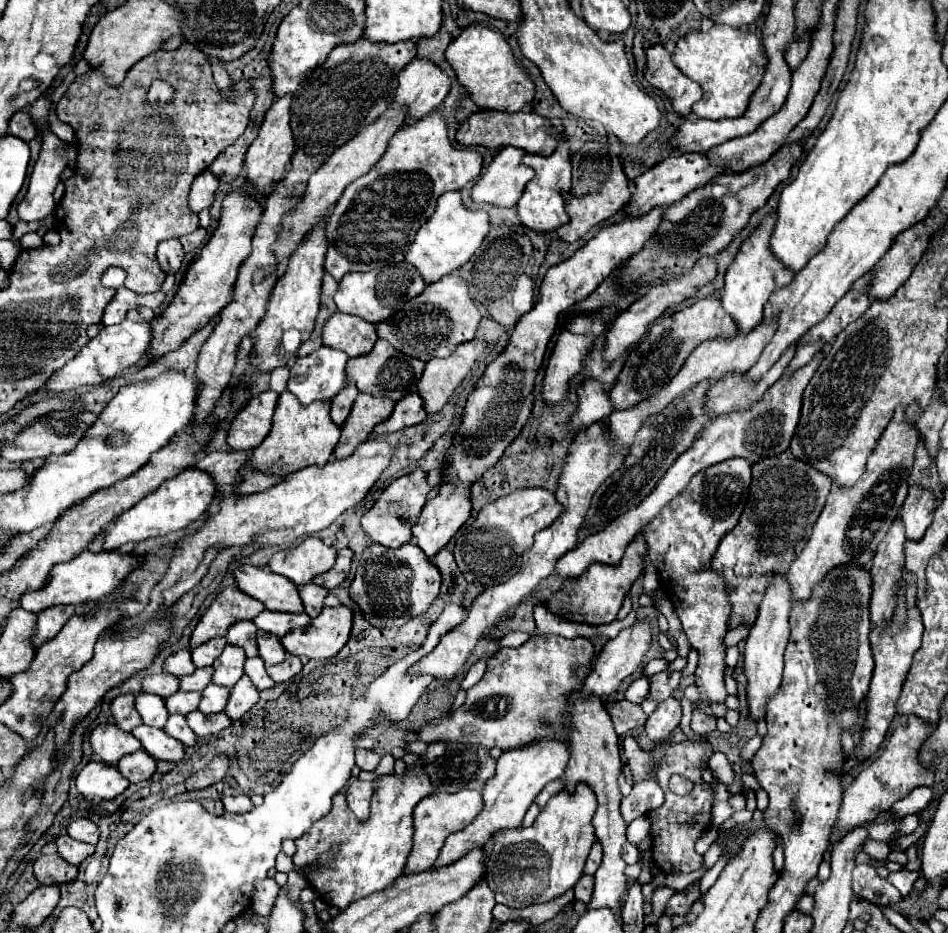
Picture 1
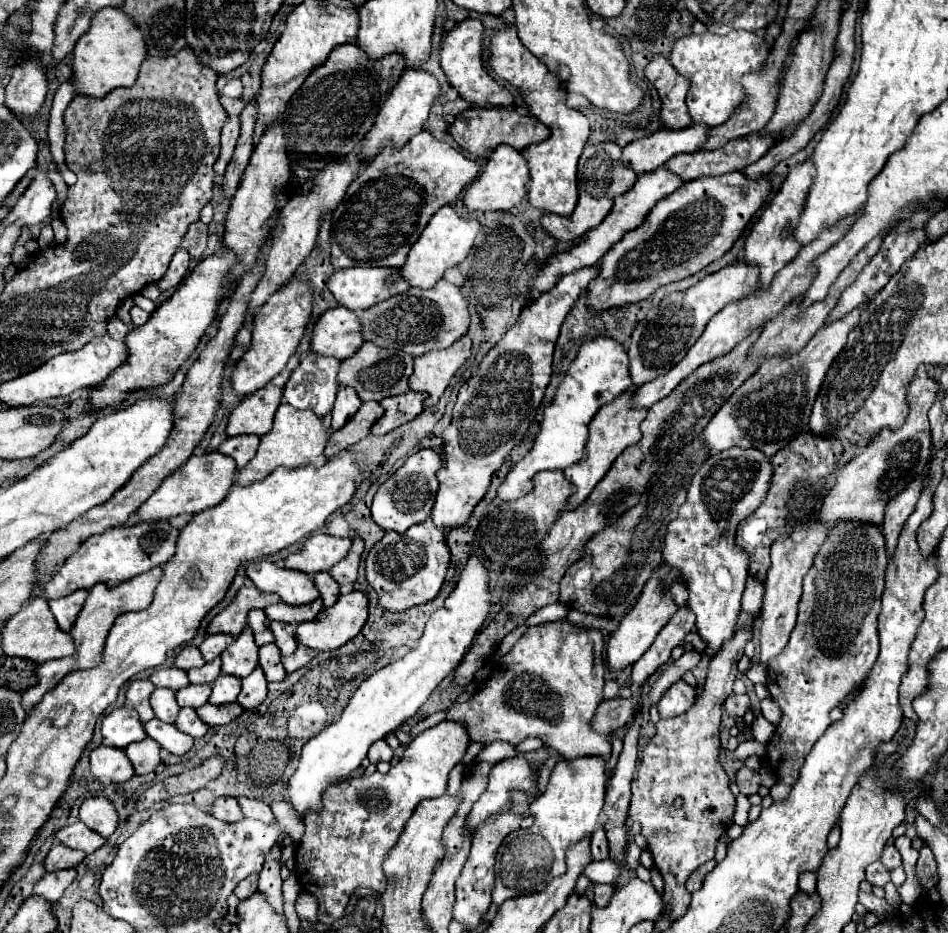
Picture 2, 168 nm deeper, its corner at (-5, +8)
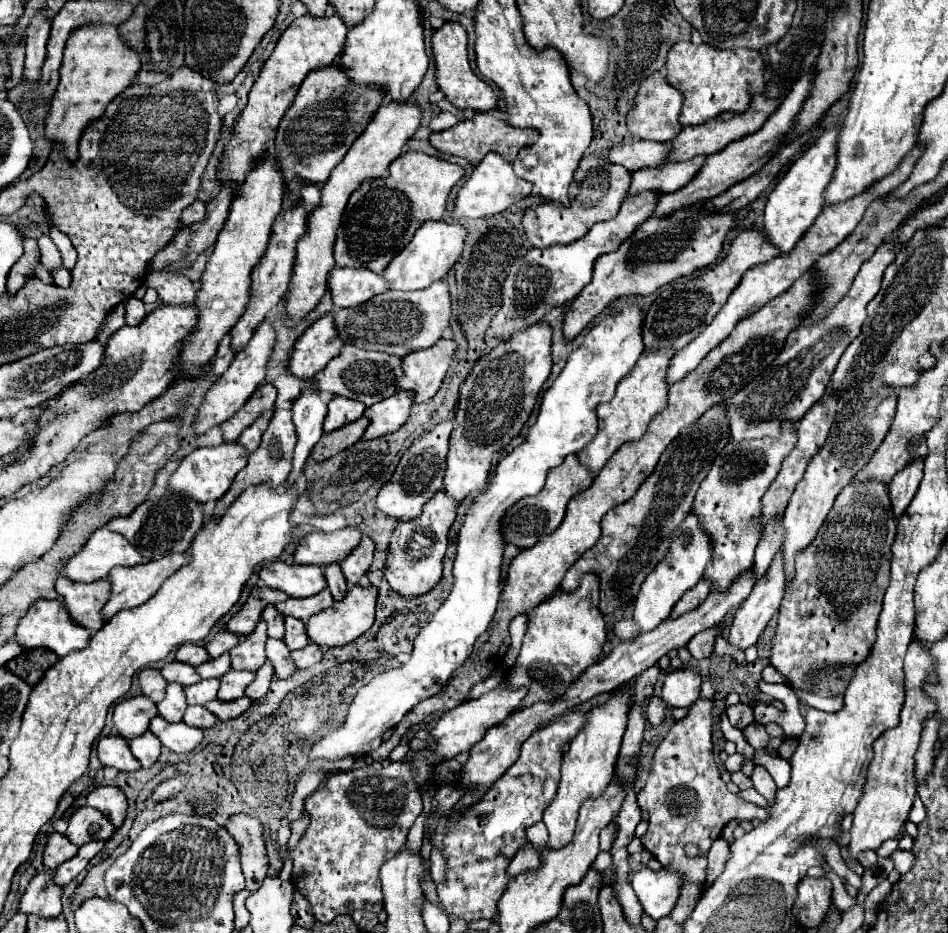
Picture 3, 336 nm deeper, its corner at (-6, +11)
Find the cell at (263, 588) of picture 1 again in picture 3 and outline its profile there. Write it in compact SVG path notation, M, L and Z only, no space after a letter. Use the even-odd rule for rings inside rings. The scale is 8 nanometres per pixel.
M283 560L265 564L259 570L259 578L265 582L265 586L287 592L291 598L307 598L327 586L319 566L287 566Z

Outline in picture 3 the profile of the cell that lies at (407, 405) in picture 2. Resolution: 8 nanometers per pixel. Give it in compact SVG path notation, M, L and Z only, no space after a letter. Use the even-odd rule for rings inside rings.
M399 390L391 398L385 398L365 410L365 416L369 418L369 428L363 434L363 440L379 438L391 432L397 432L409 418L413 406L413 392Z

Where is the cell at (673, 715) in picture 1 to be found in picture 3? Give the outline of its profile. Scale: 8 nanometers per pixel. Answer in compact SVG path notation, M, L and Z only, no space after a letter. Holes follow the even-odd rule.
M683 666L667 674L661 698L671 708L689 708L699 698L701 670L695 666Z

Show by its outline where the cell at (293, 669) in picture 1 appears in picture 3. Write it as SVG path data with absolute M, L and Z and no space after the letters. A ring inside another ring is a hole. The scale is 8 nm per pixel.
M309 642L305 648L291 652L291 658L293 658L293 662L295 662L297 668L309 668L309 666L313 666L315 662L321 660L321 654L323 654L321 648L319 648L317 644Z

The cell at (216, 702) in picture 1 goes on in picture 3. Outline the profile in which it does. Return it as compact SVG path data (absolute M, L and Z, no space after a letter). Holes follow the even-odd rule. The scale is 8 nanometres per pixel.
M229 670L225 676L221 676L221 688L217 698L219 700L237 700L243 696L243 690L249 686L249 682L255 678L255 672L237 672Z

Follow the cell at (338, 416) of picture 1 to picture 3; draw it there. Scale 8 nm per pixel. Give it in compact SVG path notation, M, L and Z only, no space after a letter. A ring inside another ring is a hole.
M333 396L333 400L329 402L329 412L325 418L325 432L333 432L345 424L349 424L351 420L357 420L363 416L365 412L365 404L357 402L357 400L349 400L343 396Z

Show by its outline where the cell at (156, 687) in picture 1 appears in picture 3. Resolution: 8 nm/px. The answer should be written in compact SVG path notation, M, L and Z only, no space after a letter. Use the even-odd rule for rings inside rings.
M171 662L167 666L161 668L161 676L167 680L167 682L177 682L177 684L183 684L183 686L189 686L189 684L195 684L199 682L201 678L197 676L195 668L189 666L189 664L181 664L181 662Z

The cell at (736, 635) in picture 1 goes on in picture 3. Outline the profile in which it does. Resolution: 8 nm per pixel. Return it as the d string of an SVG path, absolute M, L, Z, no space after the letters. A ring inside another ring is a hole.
M781 522L777 526L767 526L765 534L761 536L757 550L755 550L755 564L753 564L753 578L759 582L765 572L769 570L775 554L781 548Z

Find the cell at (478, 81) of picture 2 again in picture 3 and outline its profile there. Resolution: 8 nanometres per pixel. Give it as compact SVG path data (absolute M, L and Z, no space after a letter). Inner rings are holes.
M445 22L439 30L435 30L433 56L435 56L435 66L437 66L437 84L455 108L471 108L475 112L489 112L497 108L497 100L499 100L497 94L469 66L467 32L459 22Z

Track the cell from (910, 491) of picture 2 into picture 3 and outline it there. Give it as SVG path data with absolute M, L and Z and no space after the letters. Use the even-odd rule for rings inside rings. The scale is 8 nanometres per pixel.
M923 460L913 462L905 472L897 472L893 476L893 484L889 484L889 498L891 498L891 508L895 518L901 518L911 504L919 484L923 478Z

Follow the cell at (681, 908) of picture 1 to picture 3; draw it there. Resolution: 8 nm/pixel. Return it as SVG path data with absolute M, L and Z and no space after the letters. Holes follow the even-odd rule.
M717 838L707 854L709 858L709 864L707 864L707 882L705 882L705 888L723 872L723 866L725 866L725 860L729 858L729 844L725 838Z

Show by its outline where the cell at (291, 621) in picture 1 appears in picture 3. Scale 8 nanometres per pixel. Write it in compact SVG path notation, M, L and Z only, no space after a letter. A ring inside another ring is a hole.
M325 588L319 594L309 596L309 598L289 598L285 602L275 604L275 608L283 616L293 616L293 618L299 618L299 620L305 622L305 620L309 620L309 616L329 608L331 604L333 604L333 596L331 596L329 588Z

